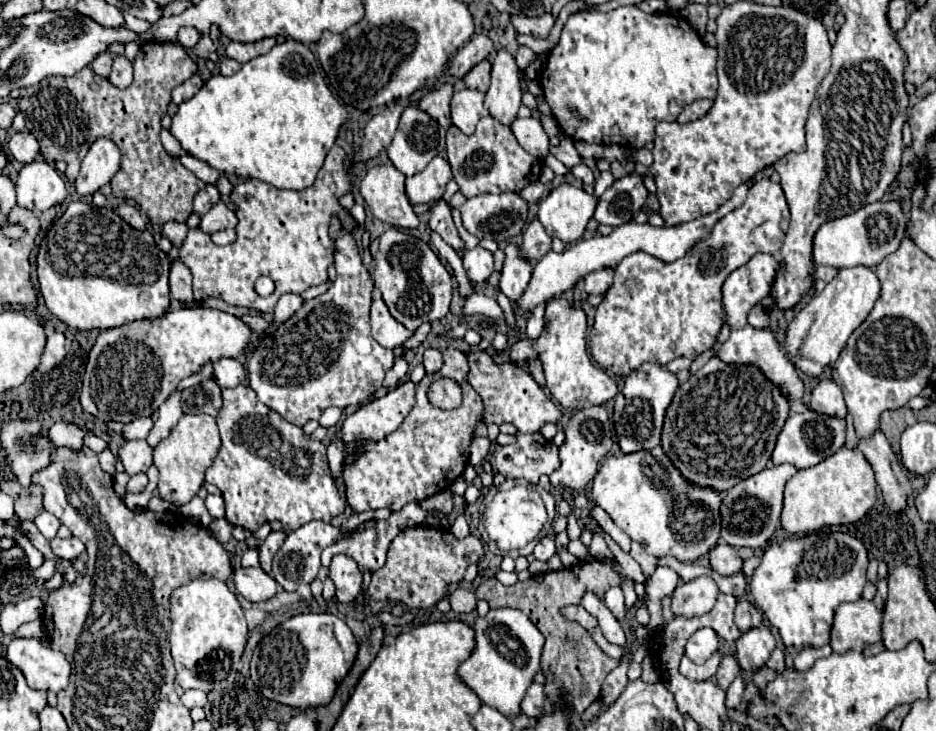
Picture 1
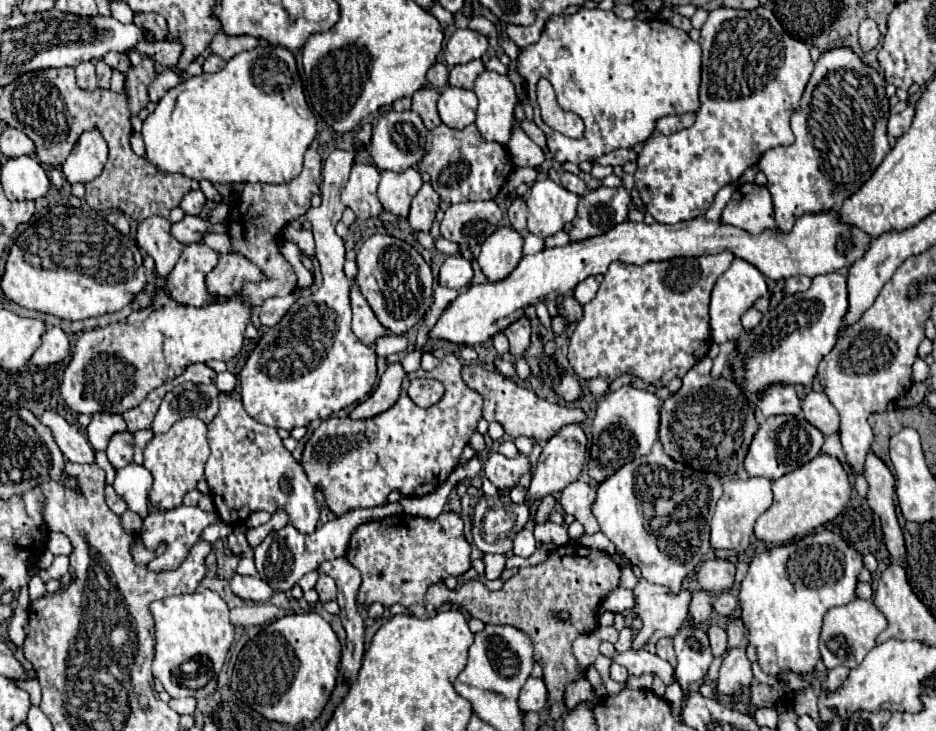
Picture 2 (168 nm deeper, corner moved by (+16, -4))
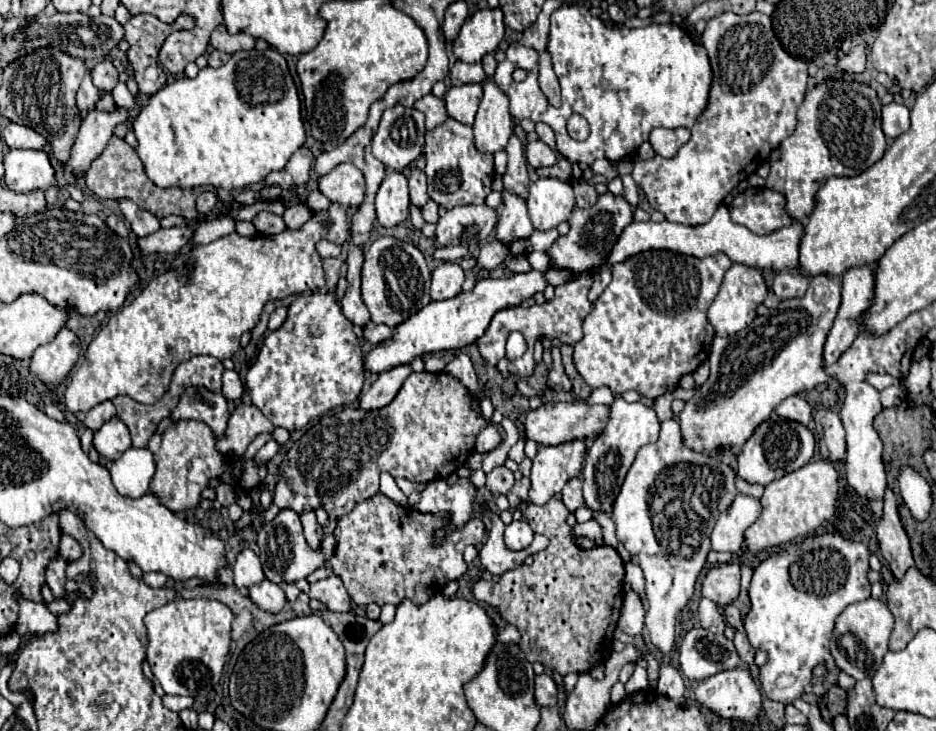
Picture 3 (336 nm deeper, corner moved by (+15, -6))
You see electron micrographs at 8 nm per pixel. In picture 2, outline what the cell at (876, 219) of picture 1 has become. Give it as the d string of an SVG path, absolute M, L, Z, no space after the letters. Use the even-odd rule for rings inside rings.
M732 185L720 189L712 207L692 221L680 221L676 225L662 223L646 225L624 221L600 237L590 237L578 243L568 243L564 247L544 249L536 255L526 255L520 259L518 267L504 281L470 285L464 293L460 293L442 311L440 319L430 329L428 337L470 347L484 343L486 339L494 337L498 331L506 329L516 319L520 319L528 305L558 299L560 295L574 291L574 287L586 277L606 273L612 261L644 265L648 261L666 261L674 257L700 257L730 251L736 257L758 267L768 279L780 281L794 275L816 277L822 273L832 273L842 267L848 267L866 253L866 247L872 241L864 231L842 223L836 211L804 215L796 221L790 233L766 229L760 235L750 235L740 227L722 223L722 211L724 205L730 201L732 191L734 191Z

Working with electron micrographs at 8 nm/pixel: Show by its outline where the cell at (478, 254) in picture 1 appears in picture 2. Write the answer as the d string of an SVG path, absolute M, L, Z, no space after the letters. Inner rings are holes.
M450 255L440 267L438 283L448 289L462 289L472 281L472 275L474 273L468 259L464 259L462 255Z

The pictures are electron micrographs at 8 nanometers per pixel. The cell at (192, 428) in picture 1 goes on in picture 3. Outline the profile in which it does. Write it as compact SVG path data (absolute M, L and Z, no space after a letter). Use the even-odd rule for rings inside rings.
M175 421L171 427L167 427L161 435L161 447L155 453L155 465L157 471L151 479L151 493L159 497L159 501L169 509L169 511L187 511L195 509L201 501L201 491L203 487L197 483L191 483L187 479L187 471L191 465L193 457L201 457L209 465L209 477L221 477L225 473L225 459L217 455L215 451L215 435L213 431L203 423L203 421Z

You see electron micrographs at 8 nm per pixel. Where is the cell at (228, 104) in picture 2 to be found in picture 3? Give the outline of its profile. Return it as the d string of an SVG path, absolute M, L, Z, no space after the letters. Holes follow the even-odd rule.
M271 47L267 51L237 51L231 55L229 63L219 69L205 67L195 79L183 77L165 85L135 117L133 133L139 141L137 153L145 165L147 177L151 177L157 187L183 189L197 185L241 189L261 183L271 171L283 171L291 155L307 141L293 75L289 73L285 57Z

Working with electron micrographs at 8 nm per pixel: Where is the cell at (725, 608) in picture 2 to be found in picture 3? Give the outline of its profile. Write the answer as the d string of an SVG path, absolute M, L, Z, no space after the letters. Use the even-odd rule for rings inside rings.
M733 603L723 609L723 617L725 617L725 621L727 621L729 625L733 625L735 629L741 629L741 625L743 625L741 613L739 613L739 609L737 609Z

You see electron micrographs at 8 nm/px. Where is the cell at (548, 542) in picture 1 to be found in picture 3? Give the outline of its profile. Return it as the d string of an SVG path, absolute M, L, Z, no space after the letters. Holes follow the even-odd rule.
M513 521L511 525L507 525L505 529L505 545L511 551L521 551L527 549L533 541L533 531L529 527L527 521Z

